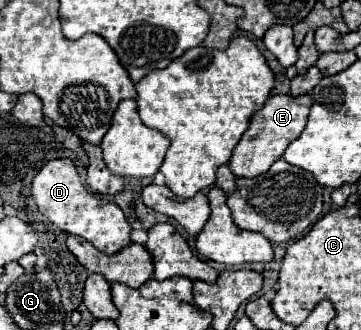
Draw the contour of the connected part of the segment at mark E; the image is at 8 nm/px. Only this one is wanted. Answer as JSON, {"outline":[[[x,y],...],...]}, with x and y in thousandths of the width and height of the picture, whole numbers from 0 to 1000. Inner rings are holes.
{"outline":[[[789,285],[745,291],[740,309],[717,333],[701,339],[690,388],[679,394],[679,406],[657,430],[645,473],[634,485],[640,521],[651,533],[679,533],[679,539],[706,539],[717,527],[734,527],[745,515],[745,503],[767,479],[784,473],[789,442],[801,430],[812,430],[839,400],[861,315],[867,315],[867,297],[856,285],[839,285],[839,291],[823,291],[823,297],[789,291]]]}

